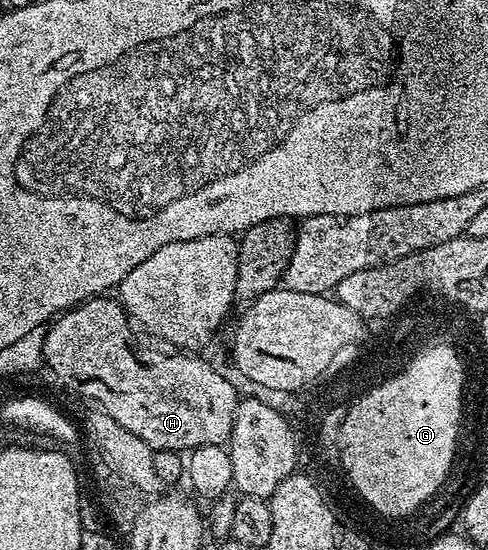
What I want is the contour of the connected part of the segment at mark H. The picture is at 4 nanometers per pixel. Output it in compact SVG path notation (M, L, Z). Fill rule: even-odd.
M93 296L61 312L47 325L43 356L46 368L74 395L110 414L114 422L138 434L154 450L165 448L184 454L200 446L227 445L238 403L235 386L196 356L200 354L139 348L128 313L119 299L110 297Z

